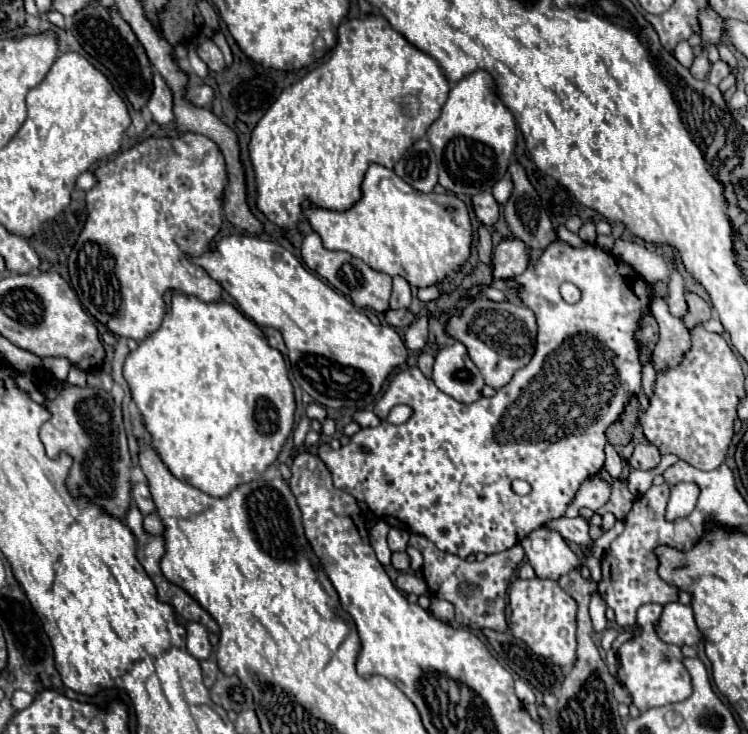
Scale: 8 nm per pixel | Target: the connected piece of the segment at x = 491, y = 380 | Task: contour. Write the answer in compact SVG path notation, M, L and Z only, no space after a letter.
M488 297L474 299L458 315L452 315L446 323L446 335L464 343L470 359L480 369L486 385L500 389L510 383L514 371L522 369L534 355L538 325L536 315L526 305L510 301L490 301Z

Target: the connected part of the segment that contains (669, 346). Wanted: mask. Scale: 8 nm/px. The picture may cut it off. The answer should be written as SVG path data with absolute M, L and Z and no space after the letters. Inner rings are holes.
M656 295L656 299L650 305L650 311L654 313L660 325L660 343L656 345L654 365L656 371L666 371L668 367L680 363L684 353L690 349L690 335L684 323L668 313L664 295Z

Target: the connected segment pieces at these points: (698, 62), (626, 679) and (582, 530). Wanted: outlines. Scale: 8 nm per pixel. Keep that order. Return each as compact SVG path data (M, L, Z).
M698 55L698 57L694 59L692 67L690 67L690 73L692 73L696 79L706 79L708 71L710 71L710 61L708 61L708 57L700 57L700 55Z
M642 627L642 635L636 639L626 641L620 651L620 669L618 669L618 679L624 683L628 689L634 705L640 711L648 711L658 705L670 705L678 703L690 697L692 693L692 679L682 665L682 653L680 647L676 645L666 645L660 641L654 633L654 627Z
M584 517L550 519L544 527L550 531L558 531L566 541L574 541L580 547L592 547L592 539L588 535L588 523Z

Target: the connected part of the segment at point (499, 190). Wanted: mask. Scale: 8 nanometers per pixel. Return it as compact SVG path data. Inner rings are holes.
M508 177L500 179L500 181L498 181L498 183L492 187L492 195L494 195L494 199L496 199L500 205L508 201L510 191L512 191L512 181L510 181Z

